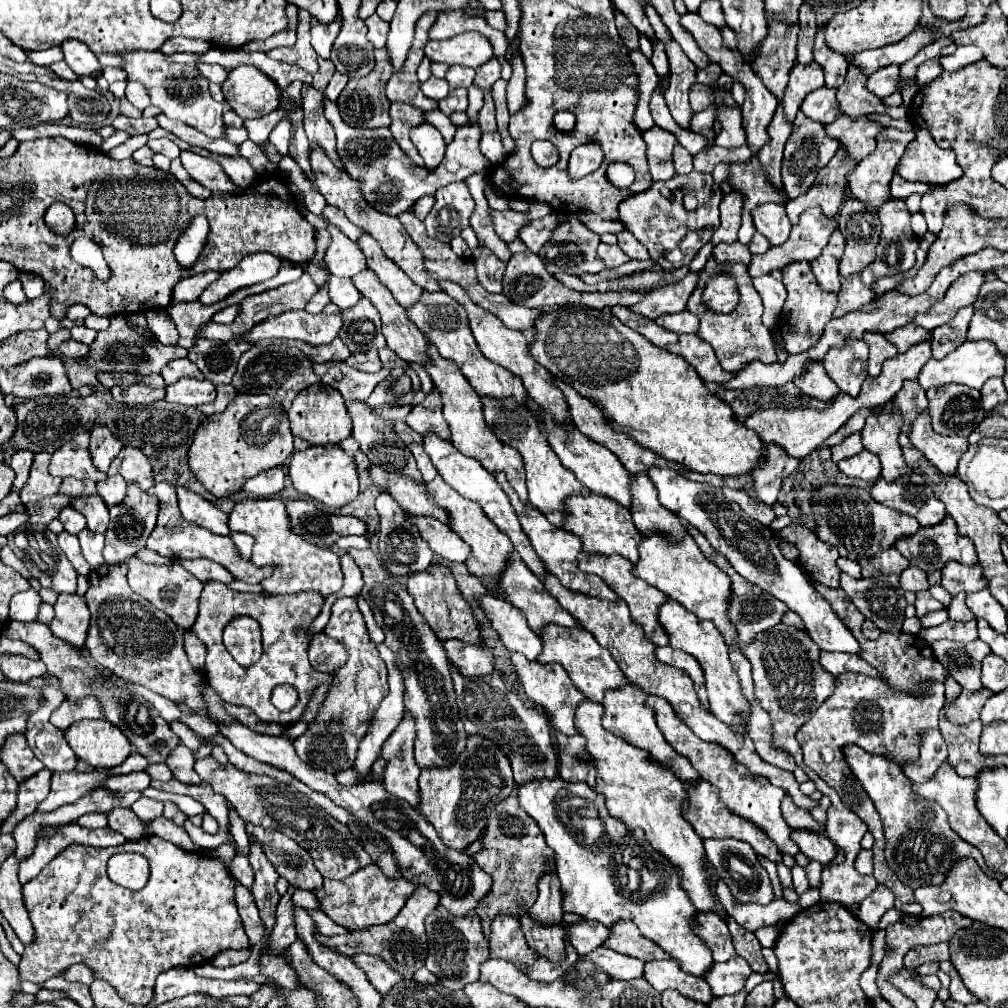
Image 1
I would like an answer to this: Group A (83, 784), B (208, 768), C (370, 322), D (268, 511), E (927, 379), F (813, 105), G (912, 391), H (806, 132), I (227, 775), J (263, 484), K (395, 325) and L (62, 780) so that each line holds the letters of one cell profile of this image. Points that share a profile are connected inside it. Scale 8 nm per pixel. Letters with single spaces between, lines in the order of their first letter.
A L
B I
C
D
E
F
G
H
J
K

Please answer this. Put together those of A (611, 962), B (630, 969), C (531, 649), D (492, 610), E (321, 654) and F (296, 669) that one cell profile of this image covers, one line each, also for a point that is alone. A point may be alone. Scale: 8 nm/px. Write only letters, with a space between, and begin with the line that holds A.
A B
C D
E
F

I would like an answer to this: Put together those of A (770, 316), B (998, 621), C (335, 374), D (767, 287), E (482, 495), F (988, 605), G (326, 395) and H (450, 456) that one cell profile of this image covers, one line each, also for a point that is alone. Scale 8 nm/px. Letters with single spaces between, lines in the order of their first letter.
A D
B F
C
E H
G

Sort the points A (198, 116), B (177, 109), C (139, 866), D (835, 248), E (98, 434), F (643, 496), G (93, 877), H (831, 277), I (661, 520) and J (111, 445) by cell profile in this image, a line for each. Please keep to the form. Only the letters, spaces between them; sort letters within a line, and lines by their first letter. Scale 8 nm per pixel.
A B
C
D H
E J
F I
G

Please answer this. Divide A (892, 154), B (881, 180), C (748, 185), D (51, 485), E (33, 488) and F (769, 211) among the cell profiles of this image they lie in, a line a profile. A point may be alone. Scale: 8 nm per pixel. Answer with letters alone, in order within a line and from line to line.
A B
C
D E
F

